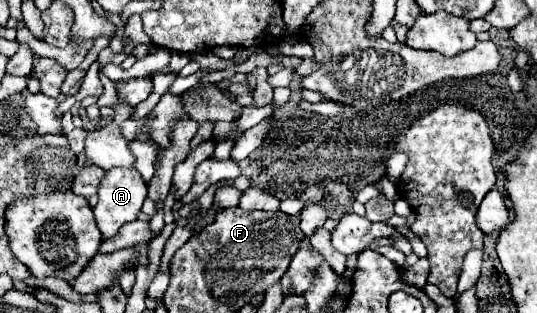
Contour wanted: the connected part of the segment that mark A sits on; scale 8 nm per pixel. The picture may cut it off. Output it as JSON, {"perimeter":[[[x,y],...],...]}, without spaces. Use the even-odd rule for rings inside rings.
{"perimeter":[[[110,168],[98,186],[94,216],[104,238],[114,236],[122,224],[136,220],[148,186],[134,168]]]}

